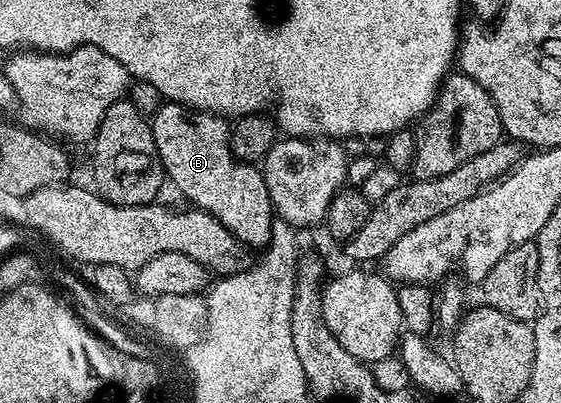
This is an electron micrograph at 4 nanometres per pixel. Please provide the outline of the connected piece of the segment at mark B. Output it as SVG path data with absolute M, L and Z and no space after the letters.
M162 102L150 120L150 129L165 179L169 183L171 180L193 207L215 216L247 248L265 249L272 238L276 211L261 167L234 156L230 148L231 125L213 112Z

